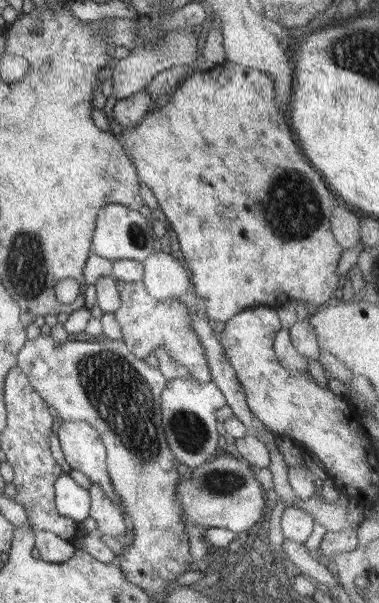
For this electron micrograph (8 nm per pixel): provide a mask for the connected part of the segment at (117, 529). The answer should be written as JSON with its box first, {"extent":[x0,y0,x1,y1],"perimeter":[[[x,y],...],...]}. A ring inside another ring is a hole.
{"extent":[88,482,128,539],"perimeter":[[[93,482],[90,483],[88,494],[90,495],[88,516],[95,521],[98,534],[109,535],[114,539],[118,539],[118,535],[125,535],[128,520],[123,510],[119,509]]]}

